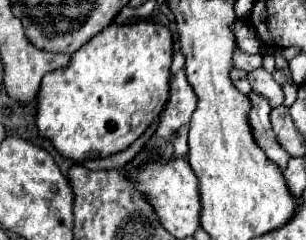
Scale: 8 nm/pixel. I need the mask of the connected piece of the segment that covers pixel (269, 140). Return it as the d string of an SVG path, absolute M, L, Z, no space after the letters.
M255 93L249 95L251 99L251 111L249 111L249 123L253 127L253 135L257 145L265 151L265 155L269 157L269 161L273 161L281 171L285 169L289 155L281 149L281 145L275 139L275 133L271 129L271 121L269 121L269 113L271 107L265 101L265 97L257 97Z

